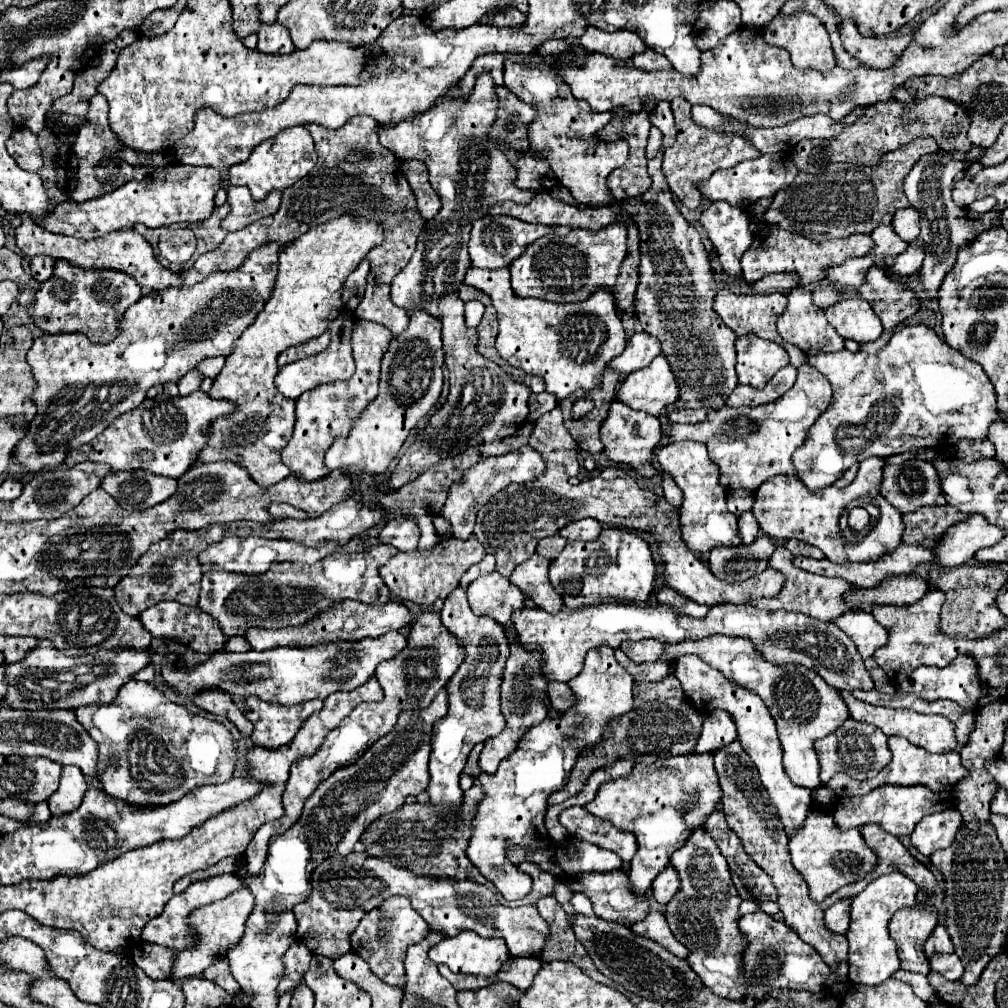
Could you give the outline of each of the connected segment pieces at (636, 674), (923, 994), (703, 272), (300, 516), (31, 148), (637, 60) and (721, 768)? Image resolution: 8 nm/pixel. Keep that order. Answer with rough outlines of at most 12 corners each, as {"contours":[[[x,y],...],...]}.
{"contours":[[[622,650],[616,660],[634,680],[660,682],[674,674],[672,662],[636,664]],[[898,970],[892,978],[912,986],[924,1002],[938,1002],[924,974]],[[670,103],[624,206],[640,232],[634,312],[676,376],[676,408],[720,408],[738,386],[736,334],[714,312],[698,230],[662,168]],[[270,504],[270,514],[278,520],[308,518],[306,512],[288,504]],[[16,128],[6,142],[8,152],[26,172],[42,168],[38,136]],[[646,48],[636,54],[632,64],[636,68],[672,70],[670,60],[664,54]],[[734,740],[714,752],[724,816],[772,878],[784,922],[828,966],[846,936],[790,860],[788,834],[750,756]]]}

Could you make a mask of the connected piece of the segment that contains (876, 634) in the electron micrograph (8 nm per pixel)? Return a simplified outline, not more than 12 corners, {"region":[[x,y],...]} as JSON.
{"region":[[844,612],[834,624],[866,660],[888,642],[870,612]]}

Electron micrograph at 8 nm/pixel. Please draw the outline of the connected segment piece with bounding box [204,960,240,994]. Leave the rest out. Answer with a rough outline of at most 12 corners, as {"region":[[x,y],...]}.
{"region":[[226,960],[204,970],[204,978],[238,994],[240,986],[232,978]]}

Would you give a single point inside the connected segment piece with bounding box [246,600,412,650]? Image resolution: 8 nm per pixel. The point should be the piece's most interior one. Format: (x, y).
(348, 620)

